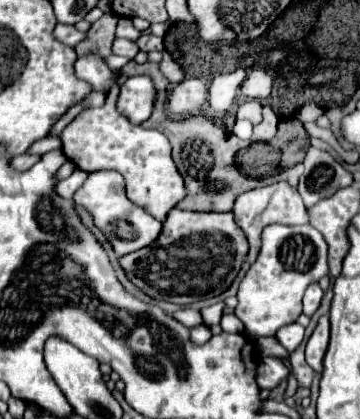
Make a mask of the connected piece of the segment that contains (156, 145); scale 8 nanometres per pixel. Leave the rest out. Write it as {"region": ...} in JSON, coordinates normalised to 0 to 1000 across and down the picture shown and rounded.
{"region":[[[328,210],[306,215],[294,224],[294,243],[278,258],[239,258],[228,263],[167,320],[172,334],[172,363],[183,368],[183,377],[194,387],[206,387],[222,406],[233,411],[267,411],[267,406],[328,406],[344,430],[350,430],[350,463],[356,473],[383,487],[389,496],[400,496],[411,511],[422,511],[433,525],[456,525],[467,501],[483,496],[506,473],[511,473],[511,434],[506,420],[494,415],[483,387],[478,387],[478,348],[467,339],[467,329],[439,315],[439,310],[406,310],[394,301],[372,301],[356,291],[356,282],[344,282],[339,272],[322,267],[322,234],[328,234]]]}

